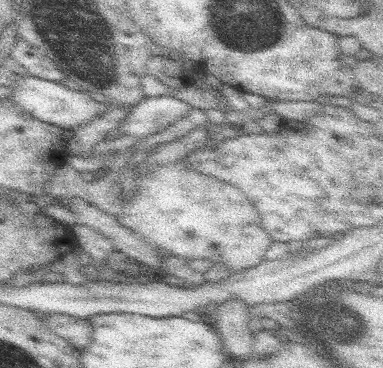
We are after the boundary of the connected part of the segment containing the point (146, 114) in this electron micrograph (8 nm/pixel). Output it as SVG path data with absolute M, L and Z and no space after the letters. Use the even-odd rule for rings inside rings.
M173 95L143 98L110 137L129 135L141 139L151 136L166 130L193 109L190 103Z

